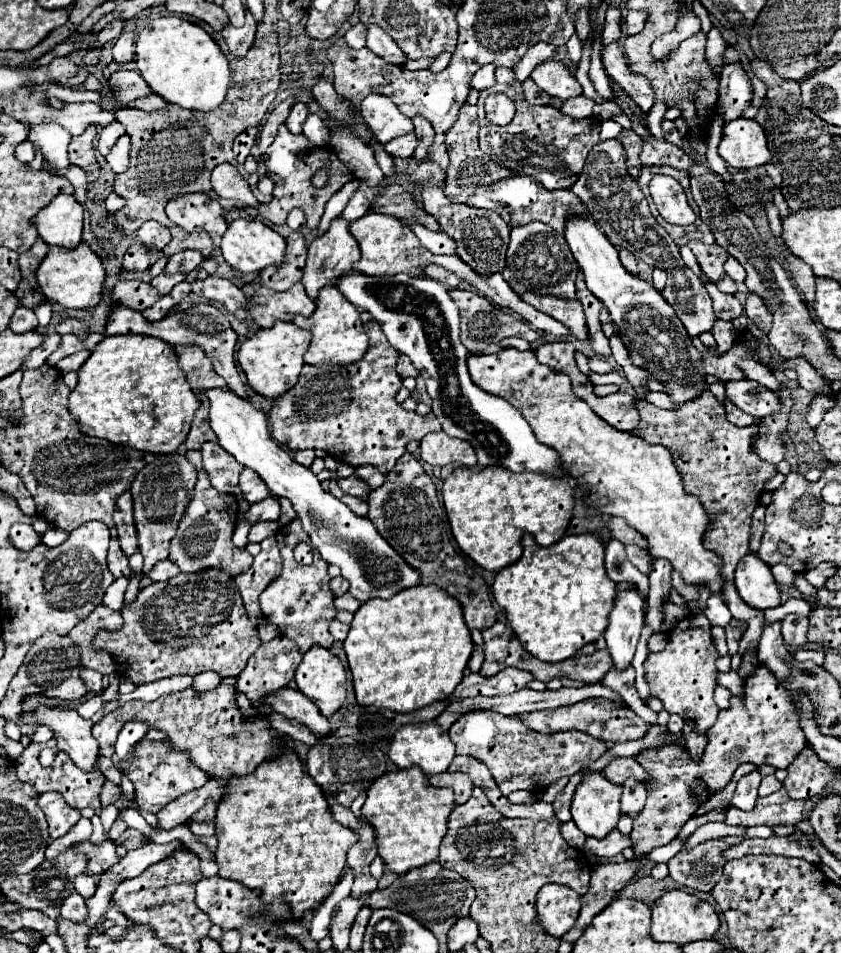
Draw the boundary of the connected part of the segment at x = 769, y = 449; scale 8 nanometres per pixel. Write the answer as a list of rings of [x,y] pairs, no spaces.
[[[780,385],[782,393],[780,393],[780,401],[782,401],[782,407],[780,407],[780,413],[776,415],[768,415],[766,419],[760,419],[756,423],[760,423],[760,431],[758,431],[758,437],[756,441],[752,443],[752,449],[754,453],[764,459],[764,461],[770,461],[770,463],[780,463],[784,459],[784,443],[782,443],[782,435],[786,431],[786,425],[788,425],[788,415],[792,411],[792,399],[790,399],[790,391],[786,389],[786,385]]]

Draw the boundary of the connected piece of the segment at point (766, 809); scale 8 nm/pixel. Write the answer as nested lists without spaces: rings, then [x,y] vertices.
[[[778,789],[768,797],[758,797],[754,811],[738,811],[736,807],[728,809],[726,823],[728,825],[802,825],[806,819],[806,801],[794,801],[786,793],[786,789]]]

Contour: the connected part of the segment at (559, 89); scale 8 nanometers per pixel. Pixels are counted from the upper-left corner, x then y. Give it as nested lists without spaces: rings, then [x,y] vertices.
[[[544,61],[534,71],[530,73],[530,79],[548,95],[560,97],[560,99],[570,99],[582,94],[582,87],[568,71],[568,67],[560,61]]]

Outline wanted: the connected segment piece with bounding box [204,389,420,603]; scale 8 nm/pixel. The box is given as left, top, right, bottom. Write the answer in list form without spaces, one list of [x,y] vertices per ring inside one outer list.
[[[208,389],[204,393],[210,403],[210,427],[218,435],[218,443],[238,463],[256,471],[270,493],[292,501],[312,545],[324,561],[342,569],[342,577],[350,583],[348,593],[354,599],[360,603],[370,597],[390,599],[394,593],[420,583],[418,571],[408,567],[408,563],[380,537],[368,517],[354,515],[340,499],[320,487],[320,481],[308,467],[298,465],[278,443],[274,443],[268,429],[268,417],[260,409],[250,401],[240,399],[230,389]]]

